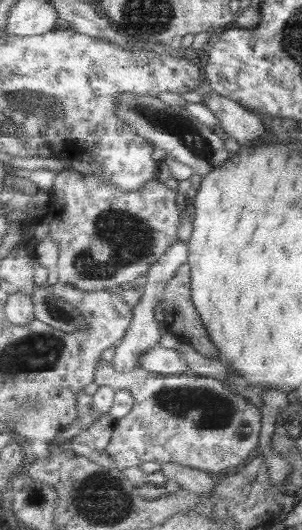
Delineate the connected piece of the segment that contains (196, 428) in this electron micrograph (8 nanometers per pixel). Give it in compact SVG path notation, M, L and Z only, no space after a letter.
M101 360L98 363L95 382L101 385L101 387L103 387L103 385L109 386L114 392L129 390L133 394L136 403L135 409L131 410L126 416L123 416L121 420L116 420L109 447L106 449L106 452L109 454L109 457L111 457L111 460L115 463L117 470L119 471L129 467L140 467L142 463L145 462L156 462L161 465L175 463L177 465L209 473L218 478L224 474L236 471L257 453L257 447L259 447L259 431L261 431L261 407L257 409L255 404L249 403L249 400L245 401L243 397L239 397L239 395L235 395L235 392L229 391L229 388L225 387L225 382L223 382L223 380L213 379L213 377L193 376L191 373L159 375L158 373L145 371L141 367L131 370L130 372L117 371L111 363Z

